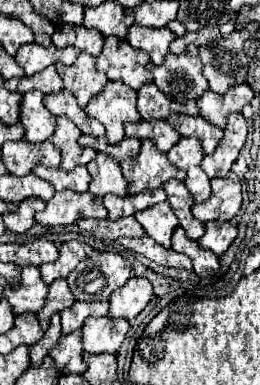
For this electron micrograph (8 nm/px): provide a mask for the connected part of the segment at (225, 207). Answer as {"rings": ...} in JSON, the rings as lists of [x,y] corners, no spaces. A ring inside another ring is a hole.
{"rings":[[[230,173],[222,179],[212,179],[212,197],[206,203],[192,207],[192,213],[202,223],[208,221],[230,221],[236,217],[242,205],[240,179],[236,173]]]}

